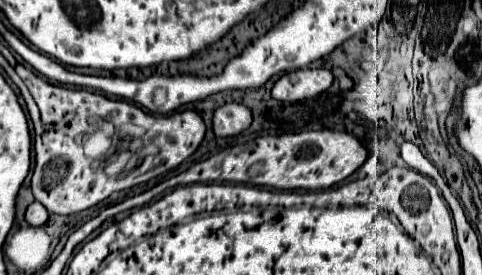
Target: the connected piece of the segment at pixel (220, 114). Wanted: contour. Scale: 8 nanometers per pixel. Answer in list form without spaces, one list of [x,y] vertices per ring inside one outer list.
[[[224,104],[214,112],[212,130],[218,138],[238,136],[252,122],[252,114],[244,104]]]

